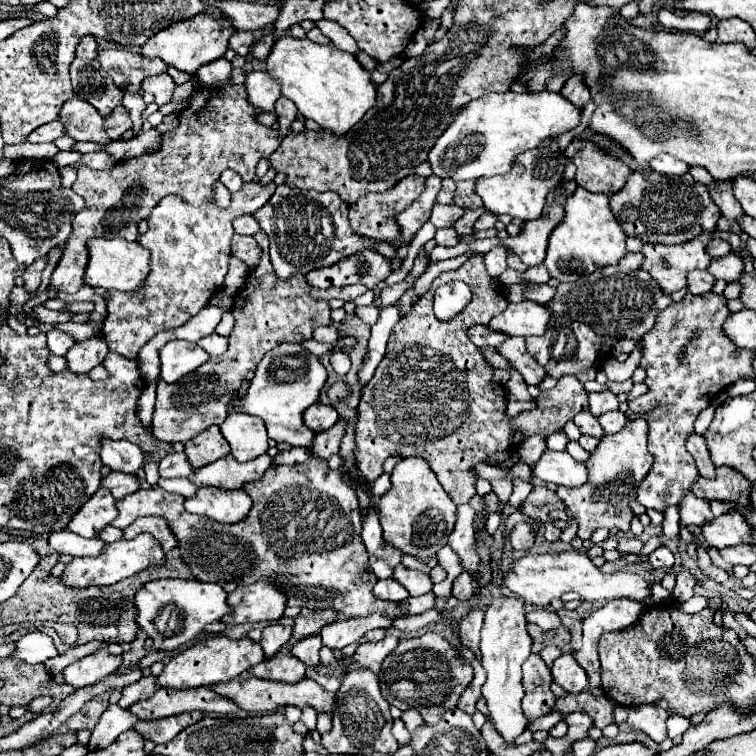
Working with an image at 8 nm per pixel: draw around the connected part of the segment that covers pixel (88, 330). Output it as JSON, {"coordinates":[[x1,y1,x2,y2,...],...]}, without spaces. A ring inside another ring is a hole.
{"coordinates":[[68,321,68,323,58,323,58,325,54,325,54,327,60,329,60,331,66,331,68,335,74,333,74,341,76,341,76,343,96,335,96,329,94,329,92,323,70,323,70,321]]}

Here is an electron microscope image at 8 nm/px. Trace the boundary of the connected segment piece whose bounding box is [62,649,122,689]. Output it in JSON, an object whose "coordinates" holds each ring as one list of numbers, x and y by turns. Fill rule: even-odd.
{"coordinates":[[100,649,88,657,74,661,72,665,68,665,62,671,62,675,68,685,80,689,86,685,94,685,102,677,114,673,120,667,120,663,122,663,120,655,110,655,106,649]]}

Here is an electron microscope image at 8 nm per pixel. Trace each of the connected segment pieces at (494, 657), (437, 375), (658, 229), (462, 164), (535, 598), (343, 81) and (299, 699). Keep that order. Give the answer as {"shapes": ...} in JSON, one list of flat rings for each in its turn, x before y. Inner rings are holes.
{"shapes":[[[496,597,490,607,486,609,486,621,482,627,482,667,486,669,486,683,482,685,482,695,486,697,488,711,492,715,496,731,502,735,502,739,512,745,512,741,526,729,528,721,522,713,520,701,524,697,522,689,522,663,530,655,532,639,526,631,526,611,522,599,516,597]],[[472,255,460,269,446,271,434,279,428,293,424,293,394,325,386,357,362,389,358,405,356,463,370,483,384,473,382,463,388,457,418,455,428,461,430,469,456,505,468,503,476,495,476,475,472,473,472,467,486,461,492,453,512,449,514,431,522,431,526,437,534,433,548,437,572,421,576,413,588,409,588,393,584,391,584,385,566,375,558,379,558,387,536,398,535,409,518,415,516,419,506,417,506,391,502,385,494,383,494,369,484,361,480,349,466,337,466,331,472,325,488,325,488,321,508,305,504,291,494,287,490,279,482,255],[448,281,466,281,472,289,472,301,452,321,442,323,432,311,432,299,434,291]],[[650,169,634,171,628,177,626,187,610,197,610,209,612,209,618,225,622,227,622,231,628,237,638,237,648,243,686,243,702,233,716,231,716,223,722,215,718,211,718,207,712,203,708,187,694,181,690,173,688,175,656,175]],[[490,93,470,101,458,111,454,123,434,143,428,163,432,173,440,179,478,179,502,175,512,169,514,157,534,149,540,141,558,137,564,131,574,129,580,123,580,109,576,109,560,93]],[[552,551,552,553,528,553,510,563,506,575,502,577,502,585,512,593,522,597,526,603,536,607,548,607,554,597,560,597,566,591,578,593,584,601,612,601,620,597,634,599,642,603,646,595,650,595,650,585,646,579,632,571,616,571,612,575,600,573,600,569,592,563,592,559,582,551]],[[284,35,272,45,272,51,266,59,266,73,280,83,282,95,294,101,294,105,304,115,304,119,312,119,320,127,330,129,336,135,346,135,364,117,364,113,376,103,376,85,370,81,370,73,362,69,362,65,356,61,354,55,334,47,332,43,318,45,306,37,298,39,298,37]],[[244,671,242,675,238,675,236,679,232,679,230,683,218,683,218,685,214,685,212,691,218,693,218,695,222,695,224,699,232,699,232,703,236,703,240,709,252,711,252,713,278,713,286,705,296,705,300,709,304,709,306,705,312,705,318,713,320,711,332,713,334,711,334,699,336,699,334,693,322,689,312,679,302,679,298,683,288,685,288,683,276,683,276,681,258,679,258,677,250,675,250,671]]]}

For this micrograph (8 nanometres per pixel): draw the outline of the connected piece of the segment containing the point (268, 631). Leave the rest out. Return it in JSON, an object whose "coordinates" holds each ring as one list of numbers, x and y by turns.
{"coordinates":[[278,621,270,627,266,627,262,631,262,649,266,653,266,657,274,657,278,651,284,649,284,645,292,639,292,625,290,623,284,623,284,621]]}

